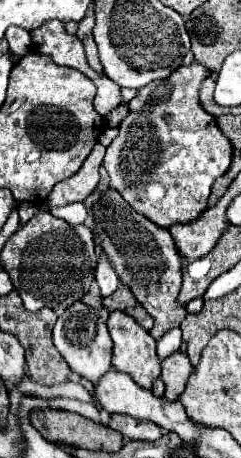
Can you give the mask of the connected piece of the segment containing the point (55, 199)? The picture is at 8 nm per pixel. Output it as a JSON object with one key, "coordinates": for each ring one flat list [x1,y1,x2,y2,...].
{"coordinates":[[95,143,93,151,89,153,89,157,81,165,81,169,75,175,71,175,69,179,59,181,53,187,53,191,49,193,49,197,45,201,45,209,51,211,53,207,85,201,99,183,99,167,103,163,103,155,105,155,105,147,101,143]]}

